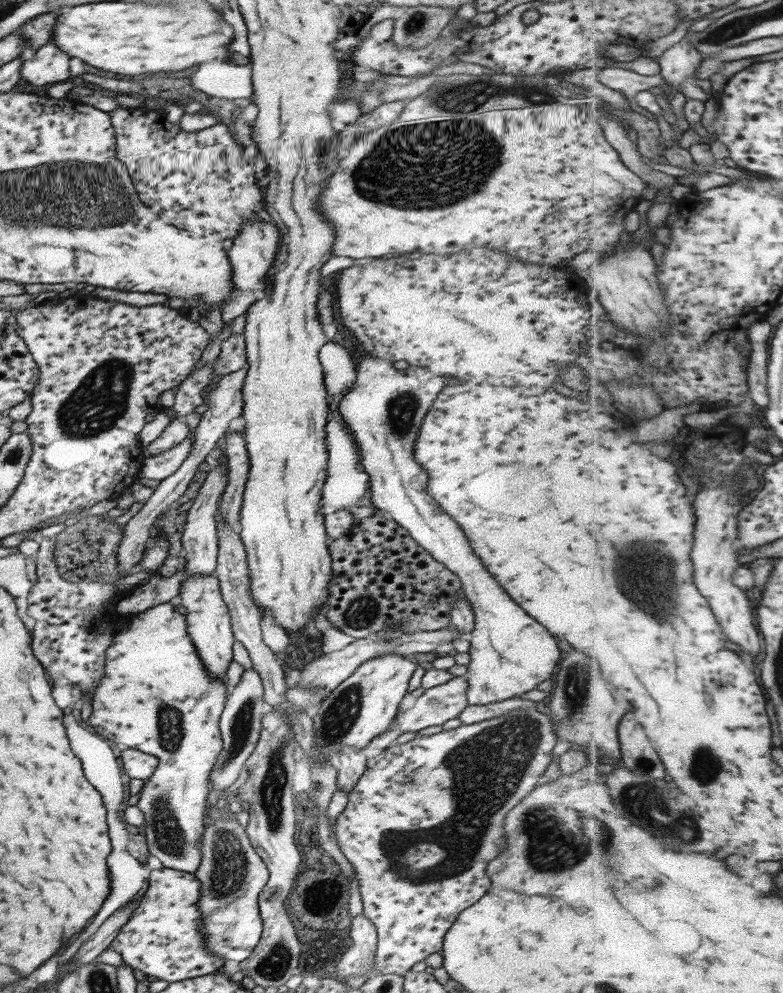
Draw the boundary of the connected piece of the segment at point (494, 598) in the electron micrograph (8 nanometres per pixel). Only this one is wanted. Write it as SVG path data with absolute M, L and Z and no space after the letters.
M371 355L358 358L355 378L349 386L348 393L338 402L338 411L352 439L358 454L358 464L368 476L370 501L375 508L388 513L395 524L404 528L409 536L426 550L435 562L453 572L460 580L460 588L467 597L474 614L474 627L466 636L469 640L469 664L463 674L467 681L466 701L468 705L484 705L490 702L507 700L519 694L535 689L543 680L547 680L562 651L556 639L541 624L533 622L525 611L517 606L505 591L481 568L481 561L471 552L465 535L457 523L440 509L440 506L426 493L425 471L413 460L413 445L417 438L417 426L425 417L435 396L441 392L447 377L431 374L425 368L397 369L385 359Z

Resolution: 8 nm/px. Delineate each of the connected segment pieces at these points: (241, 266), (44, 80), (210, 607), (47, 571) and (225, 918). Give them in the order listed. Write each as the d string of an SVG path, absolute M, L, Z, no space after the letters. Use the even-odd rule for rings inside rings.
M261 219L244 220L237 234L232 238L232 244L226 252L231 268L231 286L237 290L251 290L265 292L265 282L267 282L267 270L276 255L279 234L276 226L271 222Z
M49 40L35 51L31 59L21 63L21 80L33 86L43 86L69 78L69 56L61 54L53 44L55 42Z
M213 574L189 575L180 582L175 599L186 610L186 631L206 671L214 679L224 682L227 665L232 661L231 644L234 638L230 629L230 616L219 590L218 580Z
M45 527L45 534L39 542L39 548L34 555L35 560L35 575L37 581L31 585L27 599L27 612L30 618L35 620L33 624L33 633L30 636L31 650L35 654L35 658L39 660L39 664L45 668L47 677L53 681L69 681L70 686L78 686L82 692L87 690L92 698L92 692L96 687L97 681L101 678L104 667L105 649L108 648L112 641L112 636L121 629L124 629L124 624L134 615L121 616L114 610L115 598L108 601L107 595L115 592L116 583L105 584L93 582L89 580L71 583L59 577L55 563L53 562L53 549L55 547L54 538L57 532L49 534Z
M220 818L211 821L202 834L200 855L200 863L194 872L195 878L200 884L197 897L197 909L200 914L198 924L200 925L197 932L200 932L204 948L209 952L220 956L224 961L241 962L252 953L261 934L262 924L257 907L257 895L267 882L268 870L250 845L246 829L242 828L235 818L232 820Z

